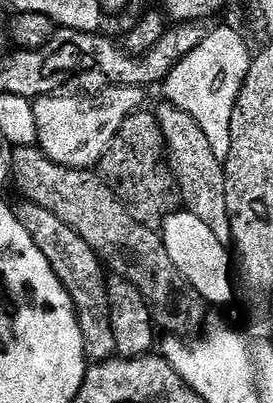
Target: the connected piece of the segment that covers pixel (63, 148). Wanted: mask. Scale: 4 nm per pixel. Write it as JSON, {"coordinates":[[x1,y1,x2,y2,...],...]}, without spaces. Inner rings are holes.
{"coordinates":[[117,87,94,95,52,95,34,98,39,149,53,163,63,164,65,167,91,169,98,166,99,160,113,143,117,131,121,131,125,119,140,112,139,95,139,89]]}

